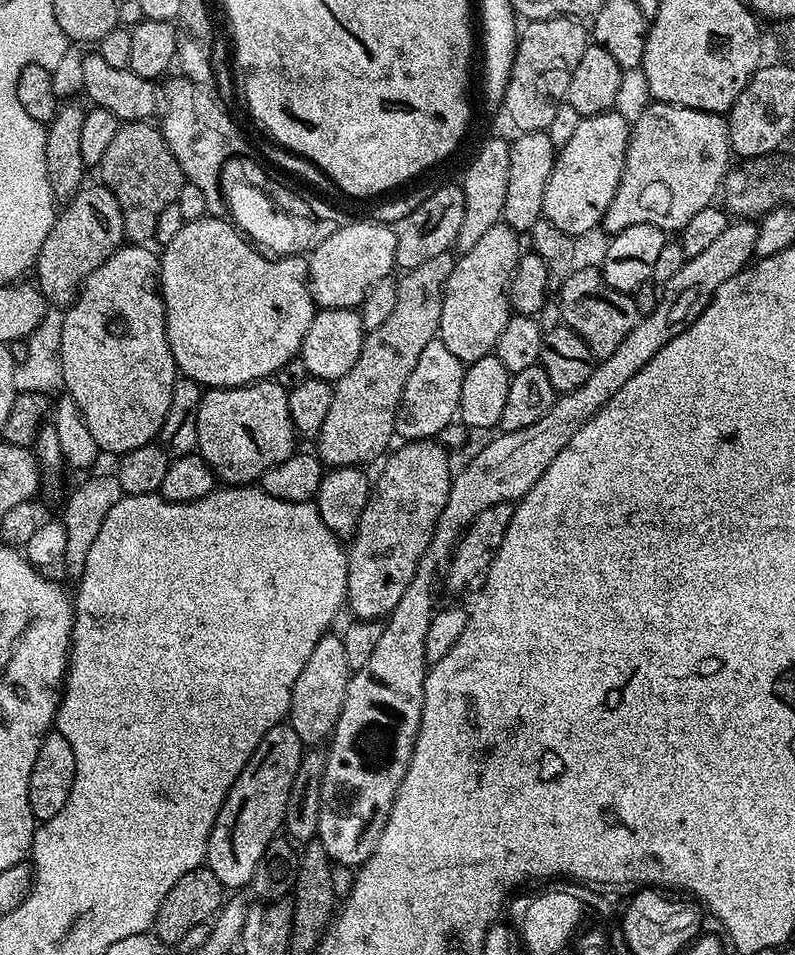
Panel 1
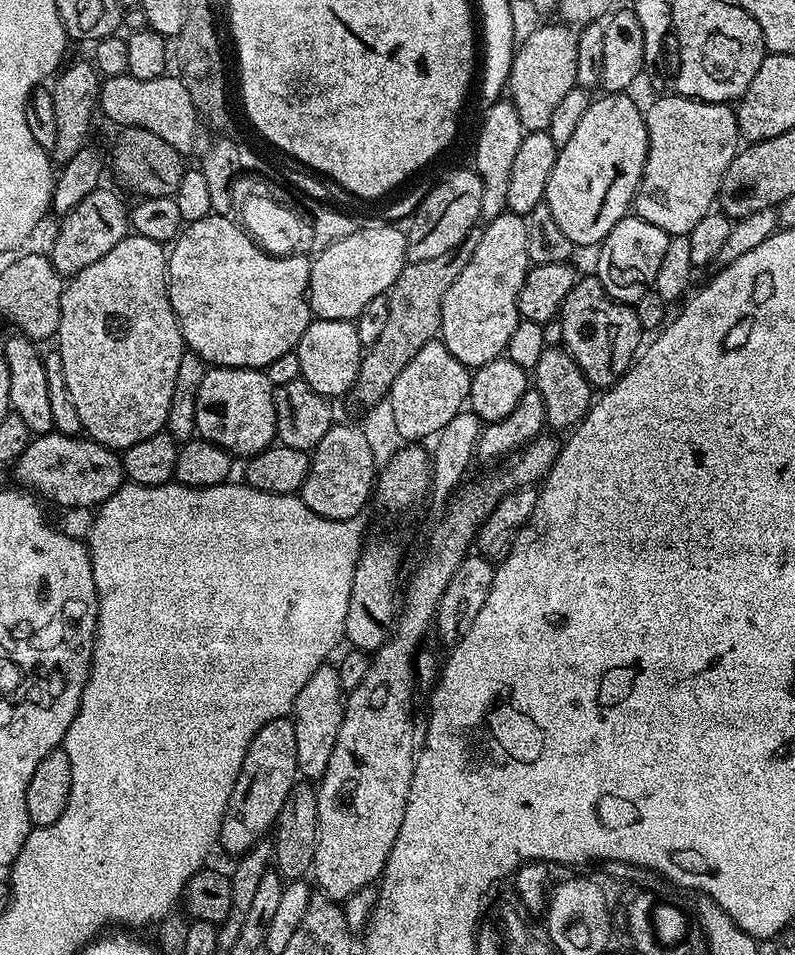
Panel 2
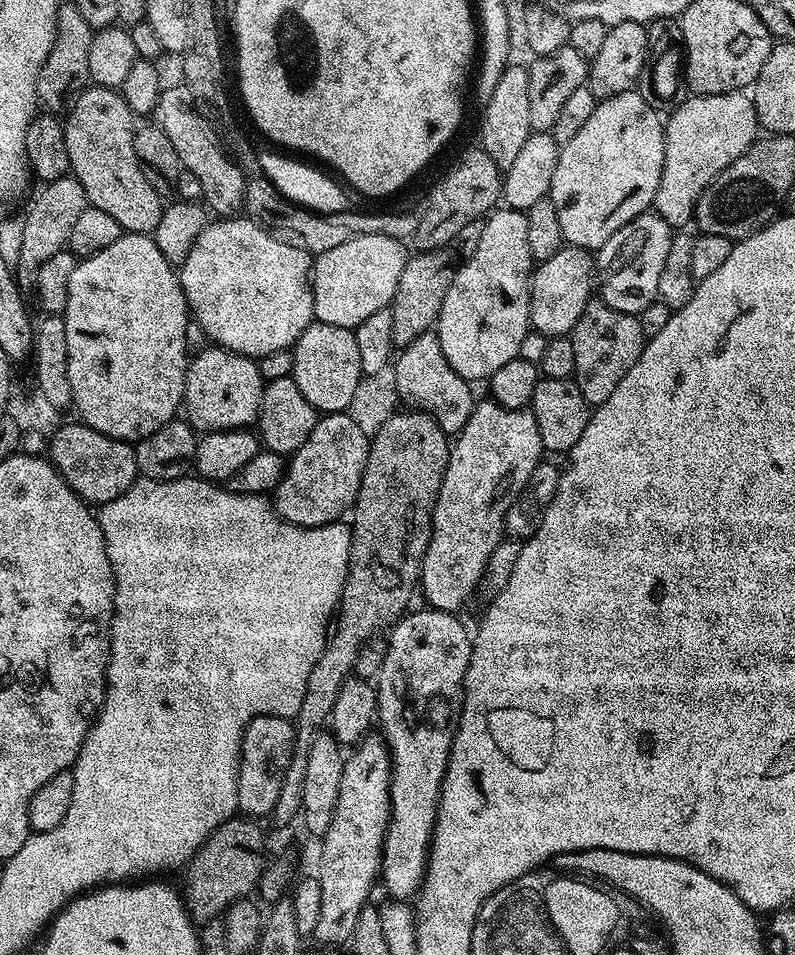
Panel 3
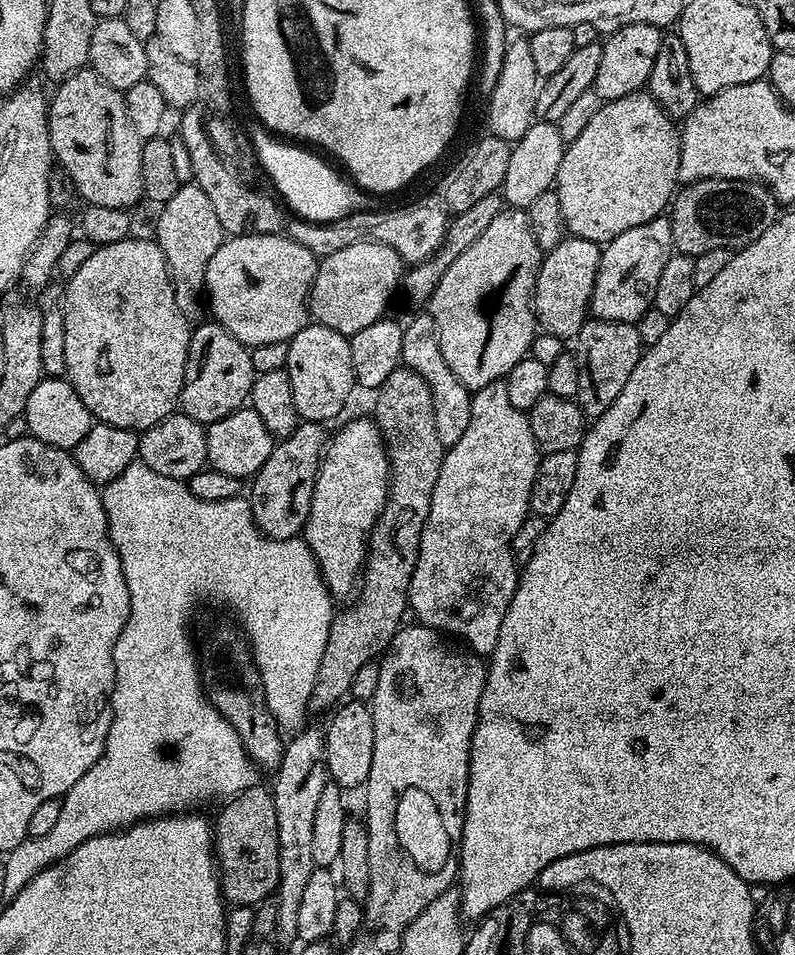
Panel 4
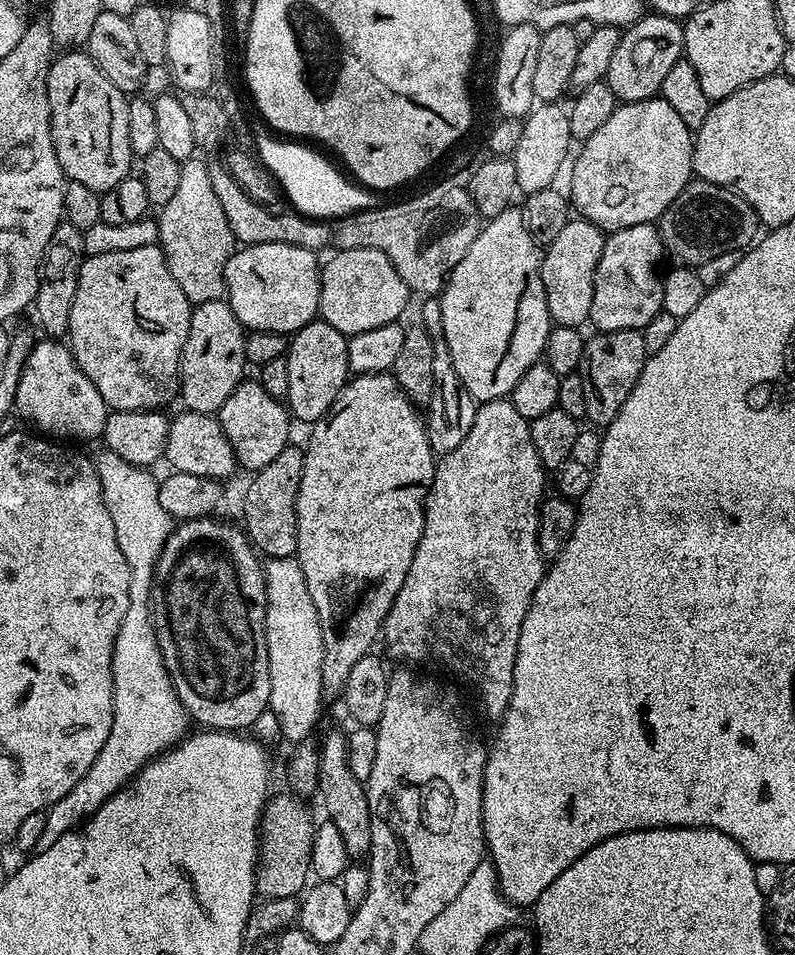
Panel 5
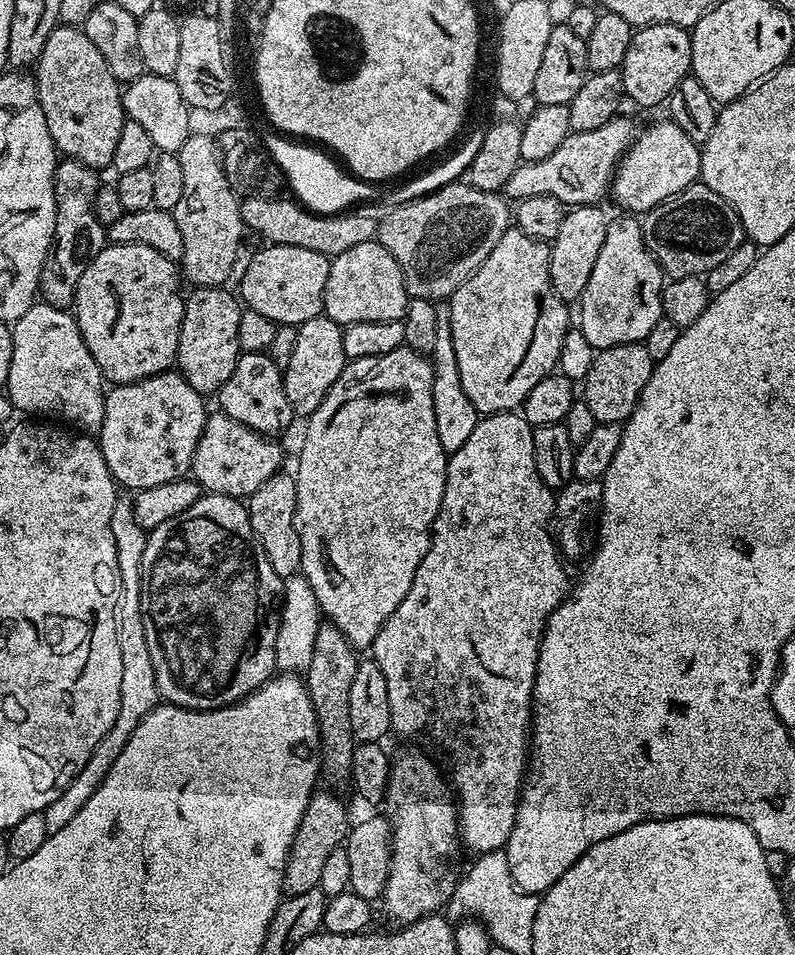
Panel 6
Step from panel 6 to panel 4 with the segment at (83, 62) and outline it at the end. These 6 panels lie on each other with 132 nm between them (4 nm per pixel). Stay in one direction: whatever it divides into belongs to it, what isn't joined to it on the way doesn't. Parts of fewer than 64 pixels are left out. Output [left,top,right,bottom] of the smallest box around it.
[48,67,144,210]

